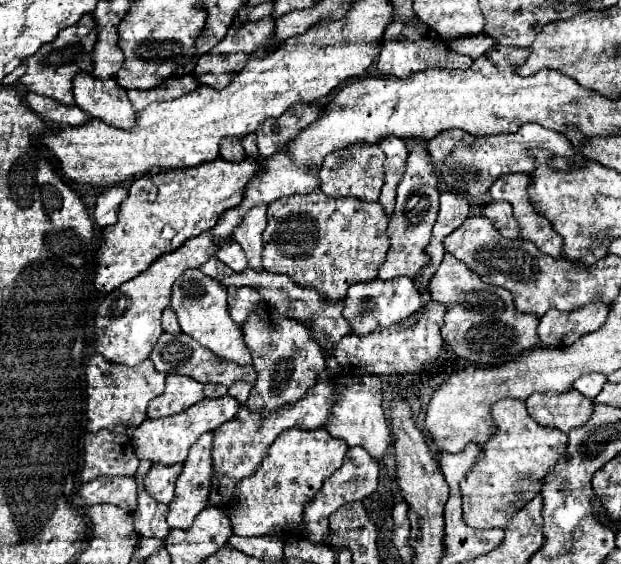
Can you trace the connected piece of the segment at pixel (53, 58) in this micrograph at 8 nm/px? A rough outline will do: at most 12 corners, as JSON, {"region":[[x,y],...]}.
{"region":[[91,16],[23,62],[29,92],[75,104],[71,82],[93,72]]}

